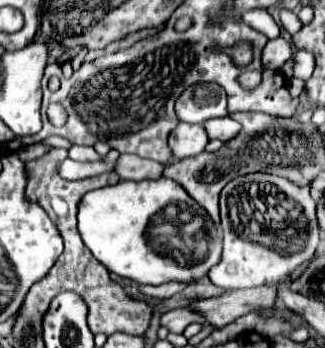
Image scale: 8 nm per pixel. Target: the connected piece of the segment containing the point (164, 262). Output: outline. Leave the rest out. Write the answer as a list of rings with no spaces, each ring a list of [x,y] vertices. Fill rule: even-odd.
[[[161,178],[161,180],[121,180],[115,186],[107,186],[101,190],[87,192],[79,204],[79,234],[85,242],[85,246],[91,250],[91,254],[105,264],[109,272],[115,272],[119,276],[131,278],[139,284],[167,284],[167,282],[181,282],[181,284],[197,284],[203,276],[207,276],[209,268],[215,266],[221,260],[223,235],[221,228],[217,228],[214,222],[205,212],[202,216],[205,229],[210,237],[206,259],[195,266],[179,266],[179,264],[168,255],[160,255],[153,252],[147,246],[145,230],[151,222],[151,218],[163,210],[167,204],[187,204],[195,212],[199,210],[199,204],[177,184],[175,180]]]

